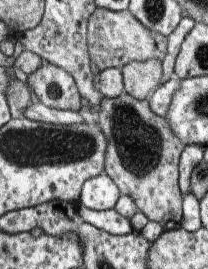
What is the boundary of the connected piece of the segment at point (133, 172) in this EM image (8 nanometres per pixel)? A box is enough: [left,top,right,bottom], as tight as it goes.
[99,92,186,232]

